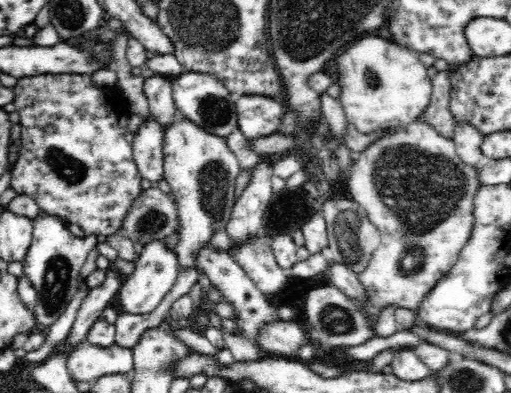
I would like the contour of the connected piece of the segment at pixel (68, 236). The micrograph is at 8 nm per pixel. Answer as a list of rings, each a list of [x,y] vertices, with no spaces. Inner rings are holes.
[[[46,213],[33,220],[33,226],[32,240],[22,263],[23,271],[37,291],[34,307],[36,321],[50,326],[67,309],[67,304],[75,295],[81,279],[81,267],[95,245],[96,236],[87,235],[85,239],[75,236],[65,220]]]

